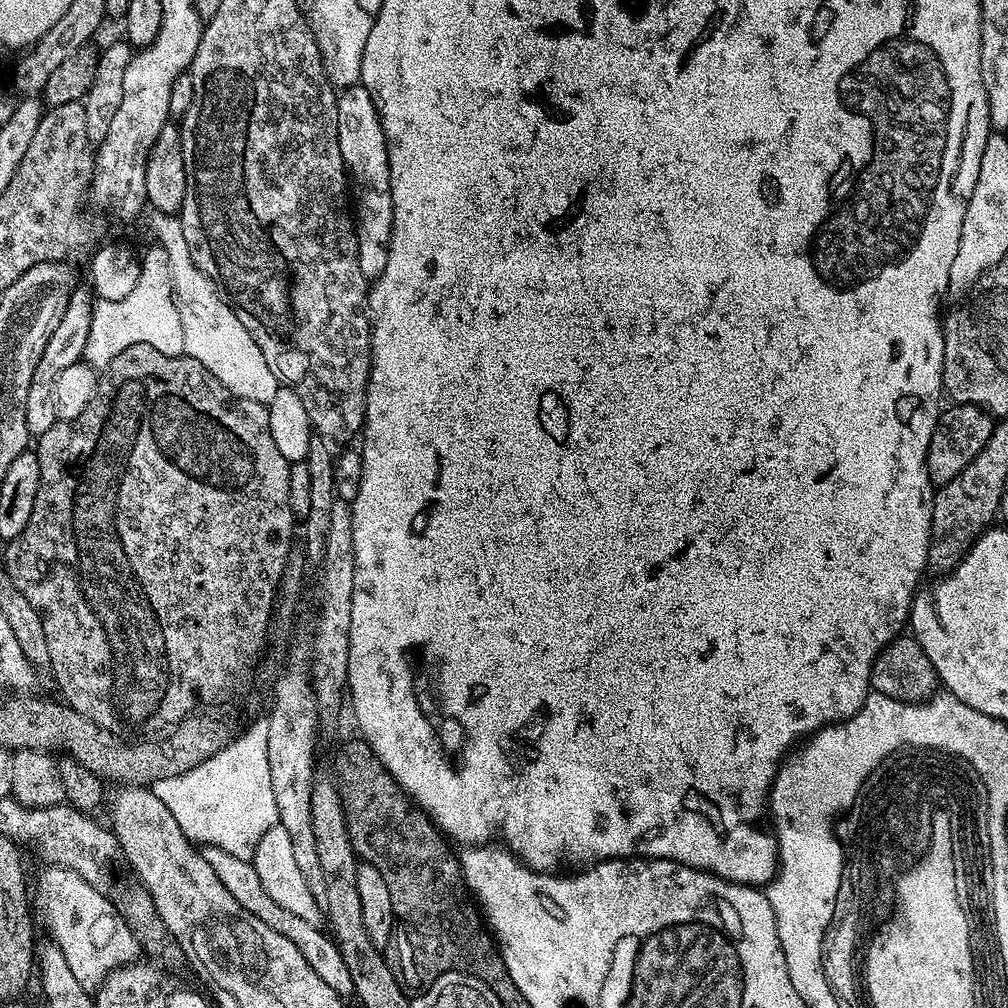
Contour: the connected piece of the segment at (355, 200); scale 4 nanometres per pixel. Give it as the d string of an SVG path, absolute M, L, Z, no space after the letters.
M359 83L355 84L353 88L343 89L336 97L336 105L338 106L338 146L342 150L344 170L350 181L350 200L354 205L358 266L362 266L364 276L375 278L382 274L382 270L386 266L386 258L390 258L390 242L392 241L392 227L394 226L388 143L384 137L380 115L374 106L374 98L370 98L370 90L366 90L363 84Z

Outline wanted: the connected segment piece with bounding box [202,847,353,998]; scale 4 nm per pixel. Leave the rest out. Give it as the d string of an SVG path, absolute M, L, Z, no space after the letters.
M205 847L202 855L210 864L210 870L214 870L214 874L218 874L218 882L222 882L222 886L230 892L234 902L238 902L238 906L242 906L242 910L254 914L254 918L258 918L258 922L266 922L266 926L270 926L270 930L278 930L278 934L282 934L282 938L290 938L290 942L294 942L294 946L298 946L298 950L302 950L302 958L306 958L306 962L310 962L310 966L314 966L314 974L318 974L318 978L322 978L322 982L326 982L330 986L330 990L334 990L342 998L347 997L347 992L349 995L353 991L350 970L346 970L346 962L340 953L340 945L327 931L319 932L321 929L317 925L305 922L304 919L290 914L290 910L278 906L278 902L274 902L274 898L270 898L270 894L266 894L266 890L262 890L262 882L259 881L251 860L234 858L234 854L226 854L226 850L221 848Z

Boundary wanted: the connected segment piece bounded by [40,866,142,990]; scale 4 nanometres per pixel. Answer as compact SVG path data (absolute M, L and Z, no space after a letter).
M52 866L47 871L40 880L40 904L52 931L51 939L66 954L74 978L84 988L95 990L115 968L133 963L142 949L136 943L136 935L124 923L123 915L86 878L69 868Z

